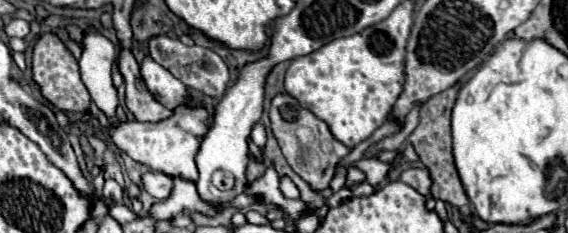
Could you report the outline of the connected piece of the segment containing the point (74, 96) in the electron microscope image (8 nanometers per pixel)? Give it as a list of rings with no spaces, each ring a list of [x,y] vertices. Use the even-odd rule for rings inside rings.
[[[44,33],[38,39],[38,43],[34,45],[32,71],[34,71],[34,81],[40,85],[42,95],[58,109],[62,109],[62,111],[86,111],[90,107],[90,93],[80,79],[78,61],[72,57],[72,53],[66,49],[66,45],[56,35]]]

